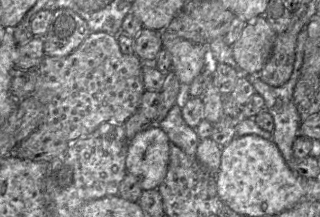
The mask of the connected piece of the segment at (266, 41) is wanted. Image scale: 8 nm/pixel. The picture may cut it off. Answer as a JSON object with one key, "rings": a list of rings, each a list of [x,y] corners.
{"rings":[[[265,16],[248,21],[232,45],[232,55],[239,69],[247,74],[258,74],[271,55],[276,35]]]}

